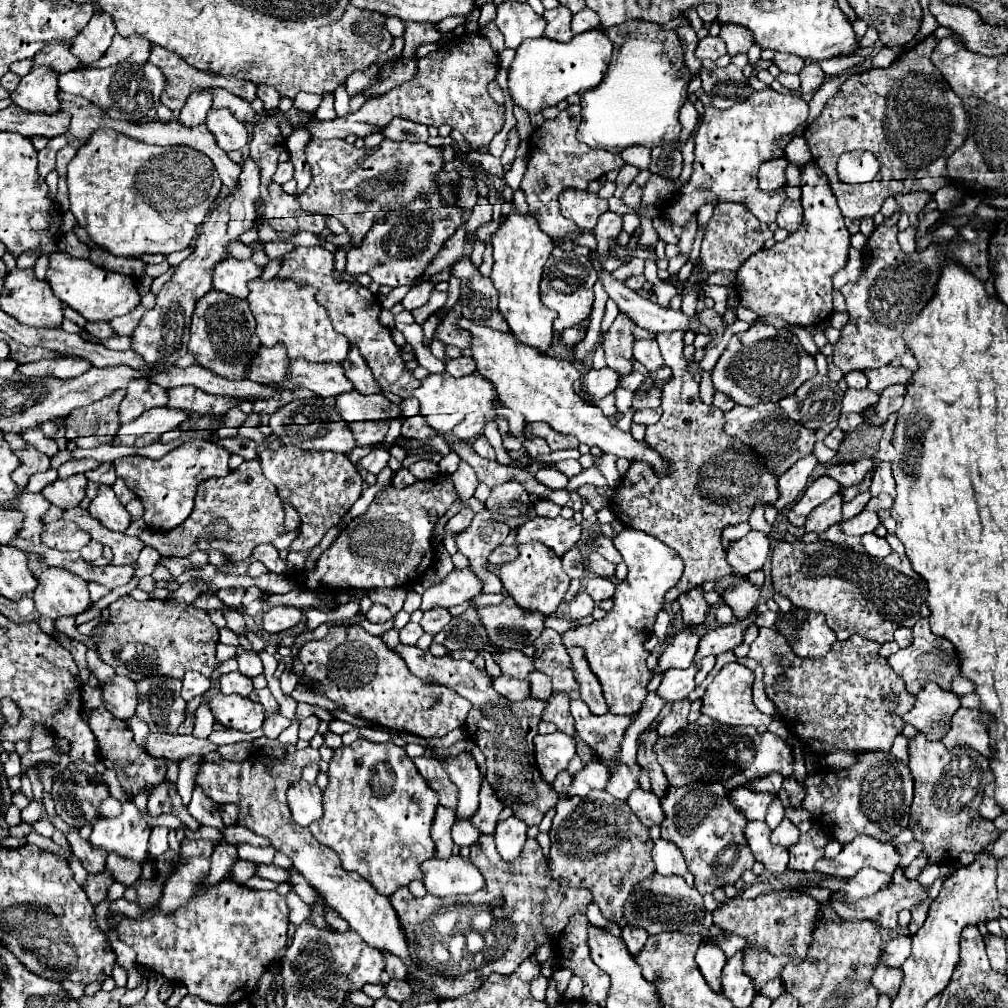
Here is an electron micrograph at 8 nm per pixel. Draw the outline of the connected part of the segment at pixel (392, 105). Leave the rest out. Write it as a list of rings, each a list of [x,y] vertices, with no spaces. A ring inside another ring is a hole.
[[[465,33],[443,43],[437,51],[419,59],[417,77],[401,87],[381,95],[377,99],[367,99],[365,105],[347,117],[337,117],[333,121],[309,121],[309,129],[317,139],[345,139],[347,135],[367,137],[381,131],[391,123],[393,117],[423,125],[449,125],[457,129],[473,151],[489,147],[495,133],[501,131],[505,123],[505,107],[495,103],[487,91],[487,85],[495,79],[499,71],[499,55],[491,49],[489,39],[479,33]]]

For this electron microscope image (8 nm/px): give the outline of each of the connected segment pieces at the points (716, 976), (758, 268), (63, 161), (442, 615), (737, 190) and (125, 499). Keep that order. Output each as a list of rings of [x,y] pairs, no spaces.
[[[715,941],[701,943],[701,947],[697,949],[695,963],[697,963],[701,975],[705,977],[705,981],[709,983],[709,987],[713,991],[719,991],[721,989],[721,971],[723,971],[725,959],[727,957],[725,957],[723,949]]]
[[[815,163],[801,167],[801,207],[801,227],[789,233],[783,243],[753,253],[737,269],[735,289],[741,297],[741,307],[757,315],[781,315],[791,325],[805,327],[819,325],[831,315],[831,277],[847,263],[851,235],[841,211],[837,211],[837,199],[833,199],[829,179]]]
[[[65,145],[59,153],[57,153],[57,173],[59,177],[67,177],[67,165],[69,161],[75,157],[75,149],[71,145]]]
[[[435,607],[431,611],[423,611],[423,619],[421,619],[421,627],[425,633],[431,633],[431,635],[437,635],[447,623],[449,623],[451,615],[447,609],[443,607]]]
[[[701,89],[695,95],[701,99],[705,115],[695,133],[693,175],[691,181],[681,187],[683,199],[679,197],[675,203],[671,203],[665,209],[665,215],[671,219],[673,225],[685,227],[687,219],[695,215],[701,205],[735,201],[745,203],[749,211],[757,215],[757,219],[773,223],[779,207],[783,205],[785,191],[781,187],[777,191],[763,193],[757,185],[757,167],[773,157],[783,157],[783,151],[775,147],[775,141],[807,121],[807,103],[801,95],[779,95],[773,89],[763,89],[751,93],[747,101],[737,103],[731,109],[717,109]]]
[[[115,483],[115,485],[113,485],[113,491],[115,491],[119,503],[123,503],[123,505],[127,505],[131,499],[135,499],[133,491],[129,491],[129,489],[125,487],[125,483]]]

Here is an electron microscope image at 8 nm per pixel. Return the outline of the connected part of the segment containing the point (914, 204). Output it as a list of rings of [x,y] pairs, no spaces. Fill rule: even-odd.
[[[917,193],[917,195],[899,195],[899,197],[895,197],[897,201],[899,201],[899,205],[903,207],[903,211],[907,213],[907,215],[911,215],[911,213],[919,213],[921,209],[925,209],[925,205],[929,203],[929,199],[931,199],[931,195],[929,193]]]

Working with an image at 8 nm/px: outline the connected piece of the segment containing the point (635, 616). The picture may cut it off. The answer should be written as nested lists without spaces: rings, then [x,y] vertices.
[[[625,527],[613,539],[613,543],[629,569],[627,577],[617,585],[613,609],[601,621],[569,629],[561,637],[565,647],[579,645],[585,649],[587,661],[599,683],[603,685],[603,695],[609,711],[633,717],[643,705],[643,699],[647,695],[645,687],[651,679],[651,671],[645,665],[649,651],[643,647],[643,643],[653,633],[655,615],[663,609],[665,593],[681,579],[683,559],[677,555],[677,551],[673,551],[653,535],[645,535],[629,527]]]

